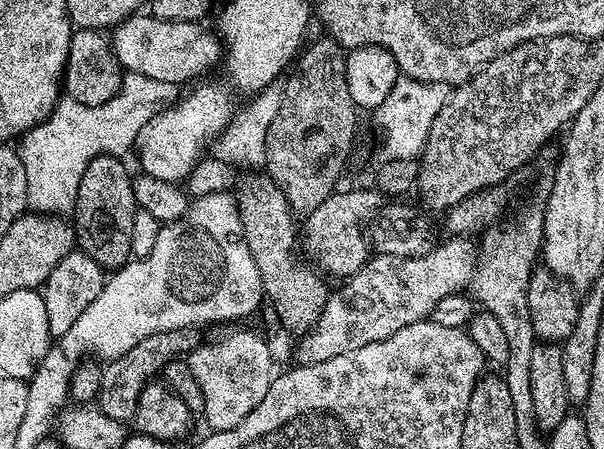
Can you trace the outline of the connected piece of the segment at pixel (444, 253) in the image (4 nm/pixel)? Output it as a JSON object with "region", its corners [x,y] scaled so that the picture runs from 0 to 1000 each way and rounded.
{"region":[[[752,526],[747,539],[720,546],[710,566],[699,575],[671,575],[669,570],[632,568],[621,563],[606,577],[606,586],[581,619],[565,630],[561,646],[545,648],[540,677],[526,706],[525,722],[498,746],[493,771],[493,800],[498,813],[530,811],[550,802],[550,793],[570,793],[570,784],[589,784],[603,766],[623,766],[623,757],[642,757],[649,739],[675,731],[675,722],[704,717],[712,699],[735,668],[735,659],[767,653],[776,639],[785,595],[791,590],[793,559],[776,539],[776,528]]]}

